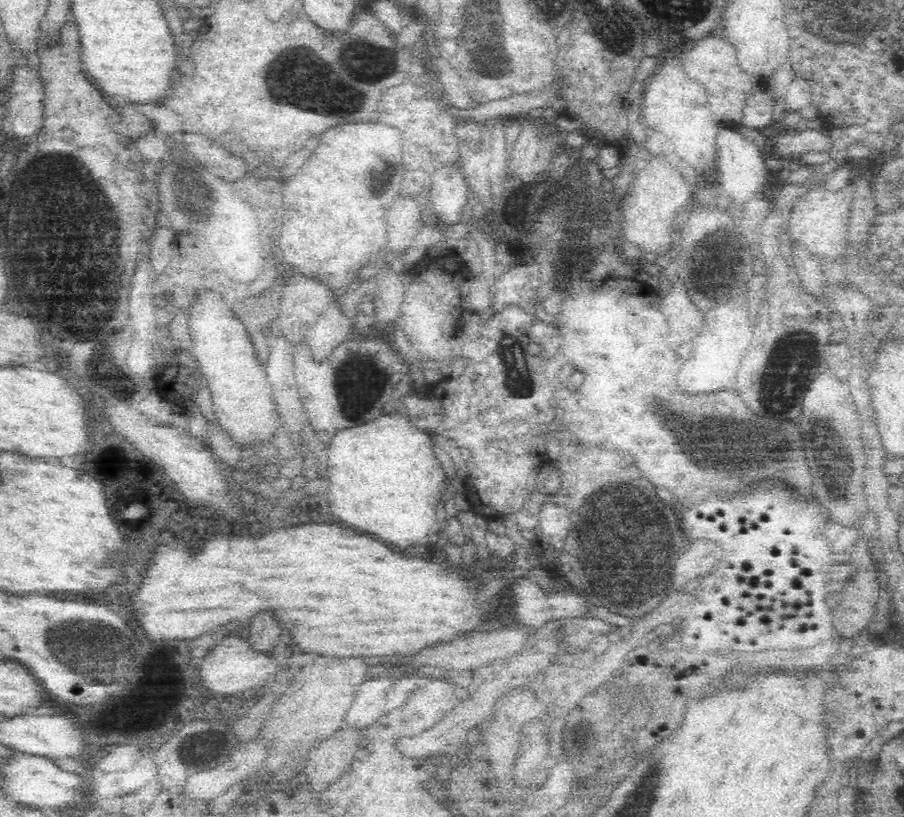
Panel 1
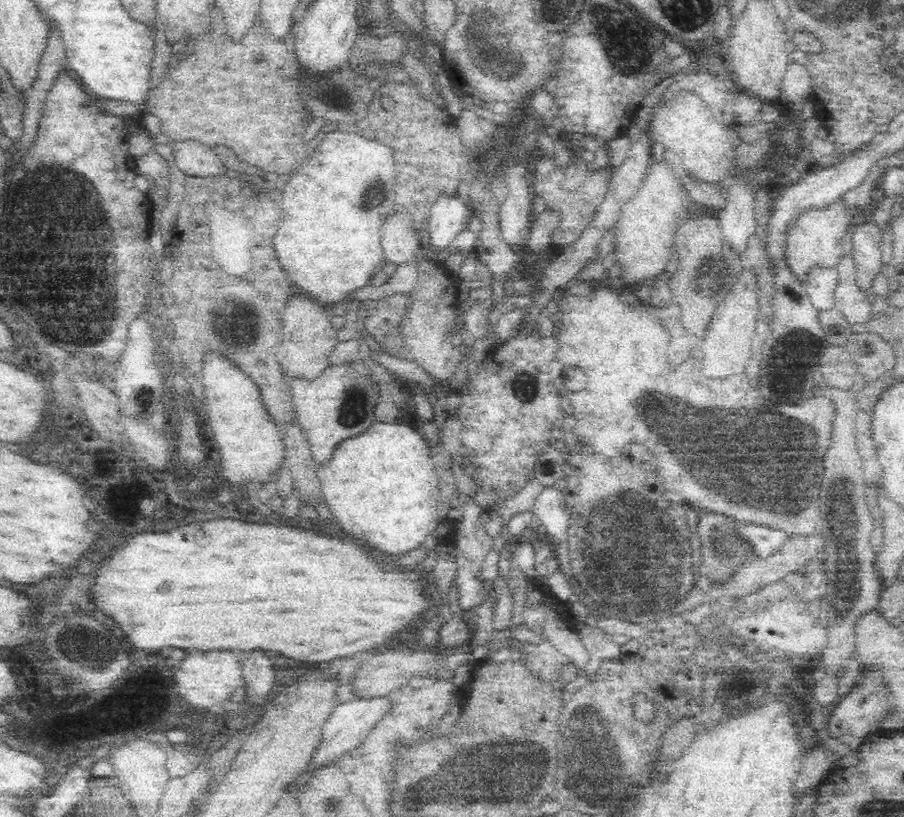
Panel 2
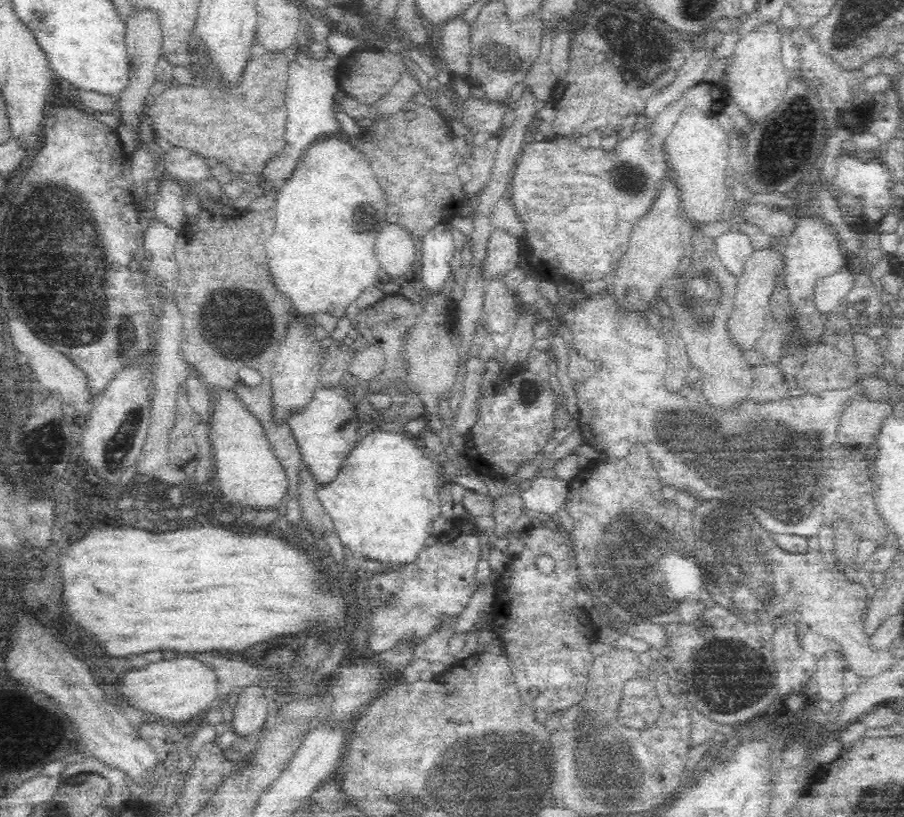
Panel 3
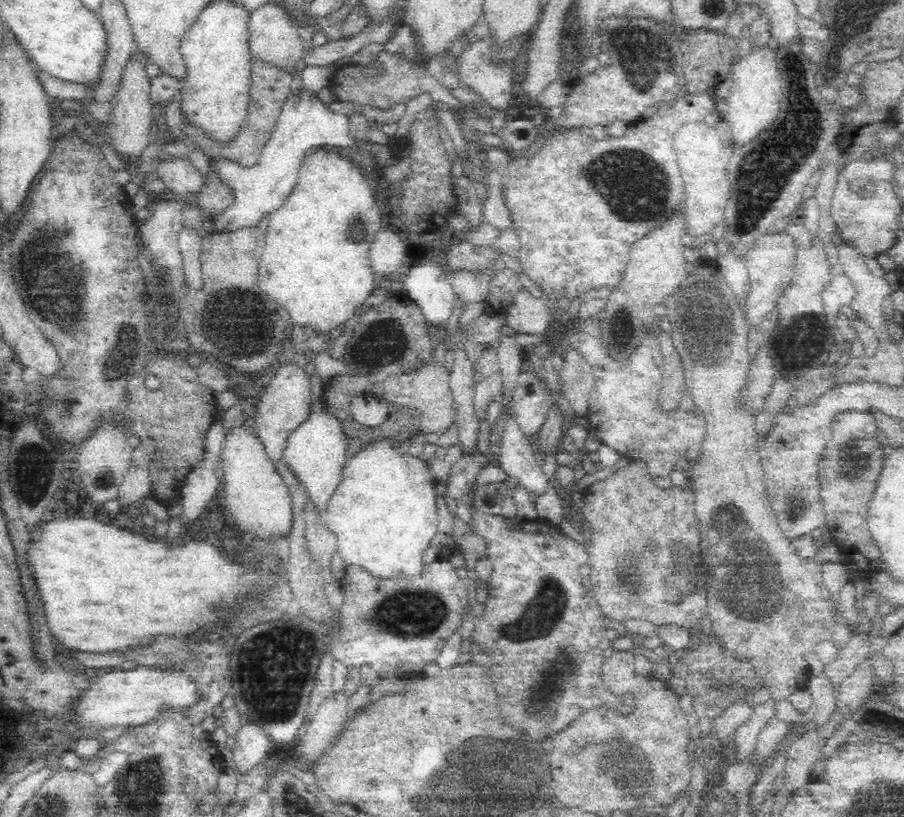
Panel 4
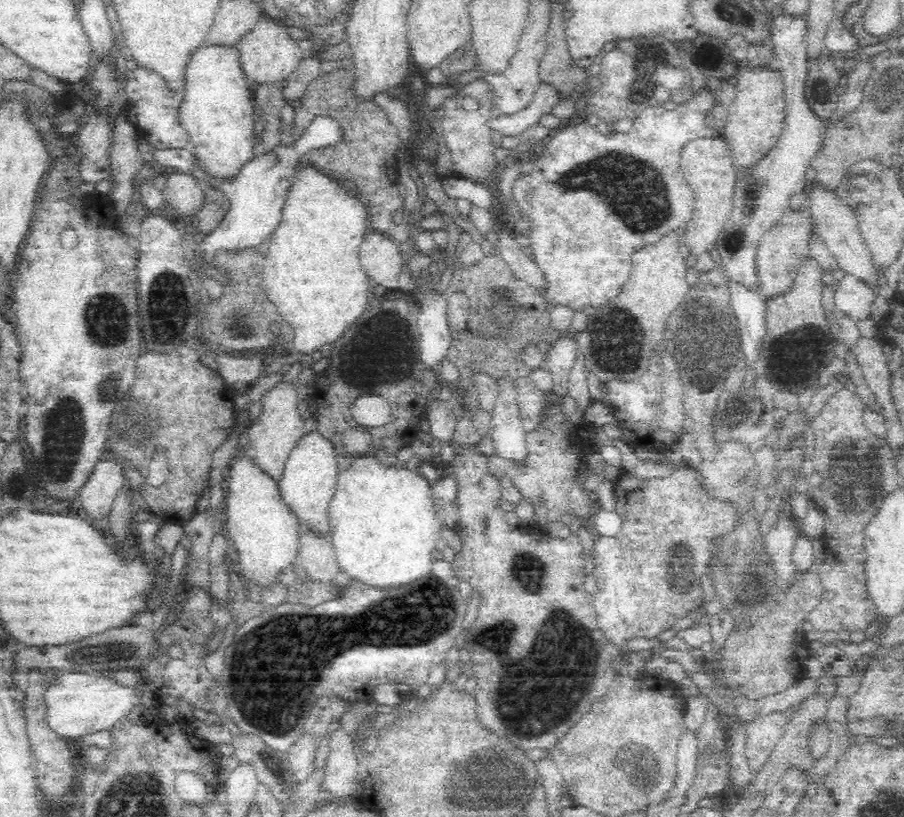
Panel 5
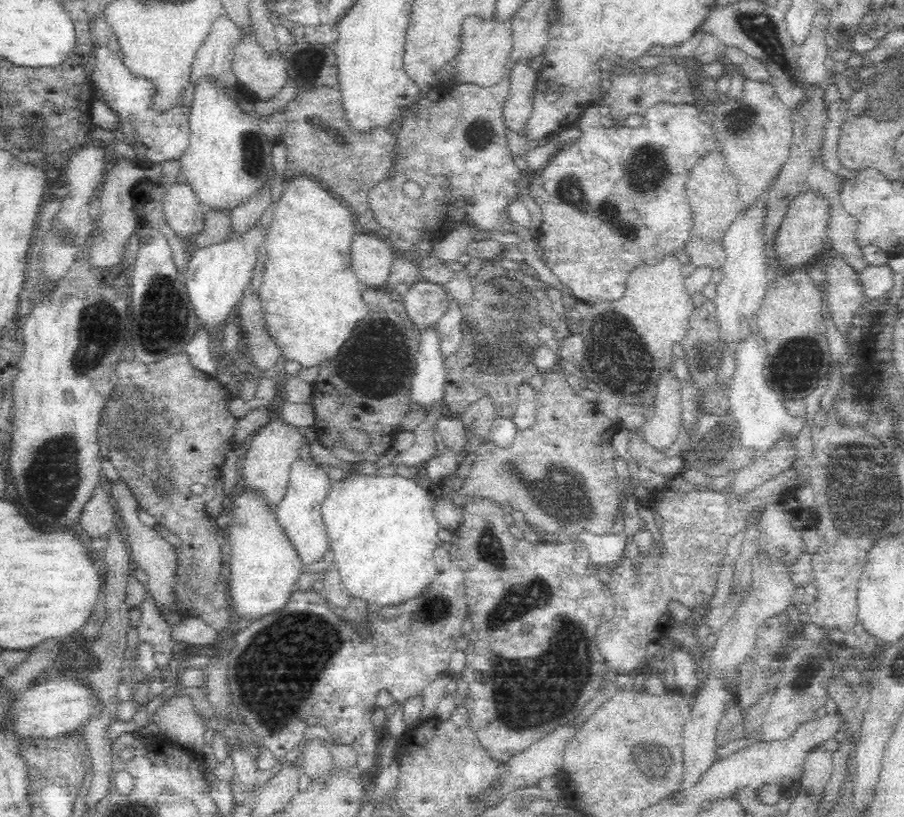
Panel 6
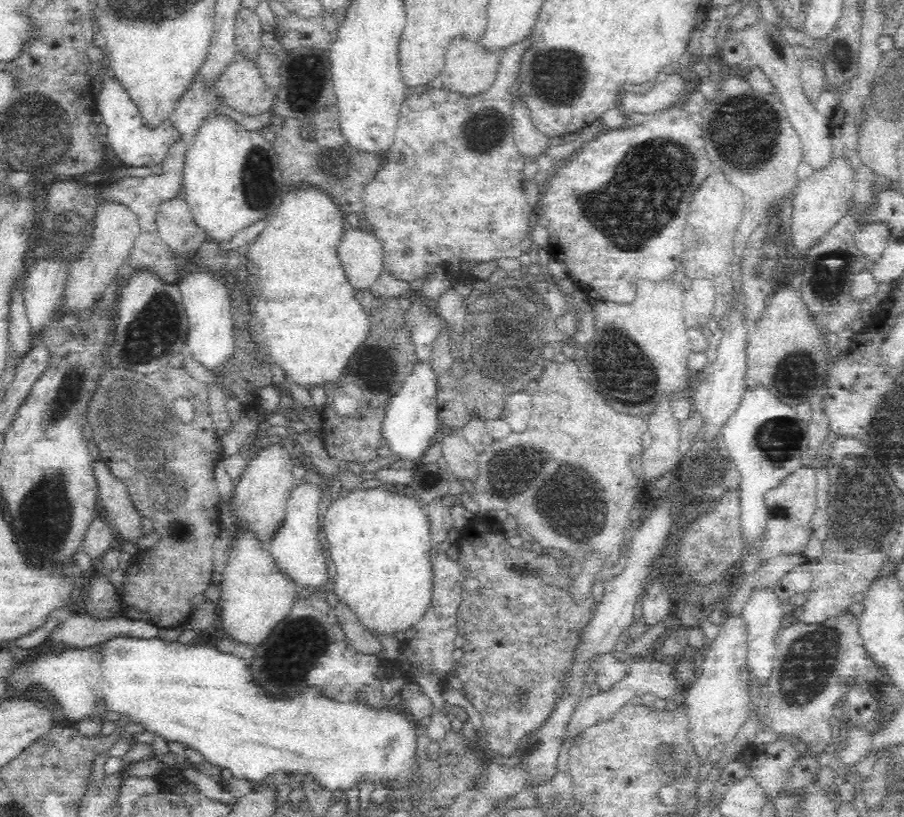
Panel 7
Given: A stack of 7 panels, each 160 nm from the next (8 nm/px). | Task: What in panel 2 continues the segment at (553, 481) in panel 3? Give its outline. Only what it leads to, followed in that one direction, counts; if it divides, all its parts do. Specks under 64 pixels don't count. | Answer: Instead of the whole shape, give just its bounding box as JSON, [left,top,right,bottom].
[533,485,568,548]

